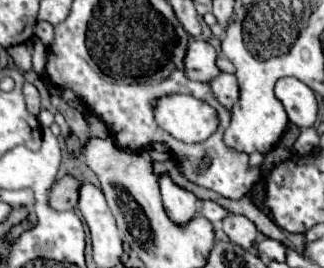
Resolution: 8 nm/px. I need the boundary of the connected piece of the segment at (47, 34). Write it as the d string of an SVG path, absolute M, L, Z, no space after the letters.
M39 21L35 29L37 29L37 37L39 37L45 45L49 45L51 39L53 39L53 25L47 23L47 21Z

